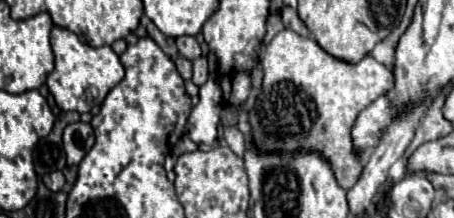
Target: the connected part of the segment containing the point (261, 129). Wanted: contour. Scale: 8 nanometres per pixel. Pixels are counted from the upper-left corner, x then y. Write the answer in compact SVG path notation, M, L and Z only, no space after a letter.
M283 29L273 37L273 41L265 47L265 55L261 61L263 67L263 91L257 99L257 105L249 111L249 121L253 125L253 139L263 151L293 151L293 149L305 149L305 151L319 151L323 153L343 189L351 189L355 181L359 181L359 169L361 157L355 157L353 141L351 141L351 125L355 125L357 115L377 97L387 93L391 85L395 85L393 71L385 67L383 63L375 61L371 55L363 57L359 63L347 63L343 59L337 59L329 55L315 39L301 37L291 29Z

